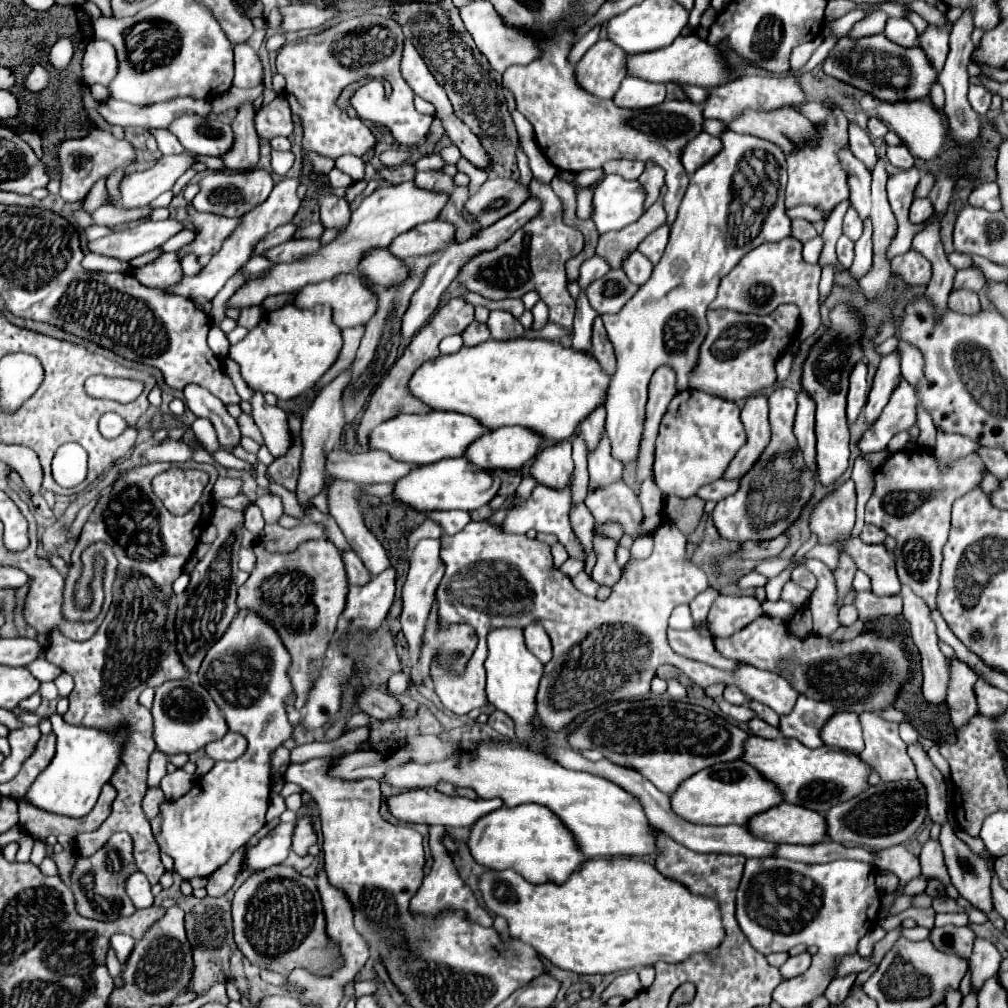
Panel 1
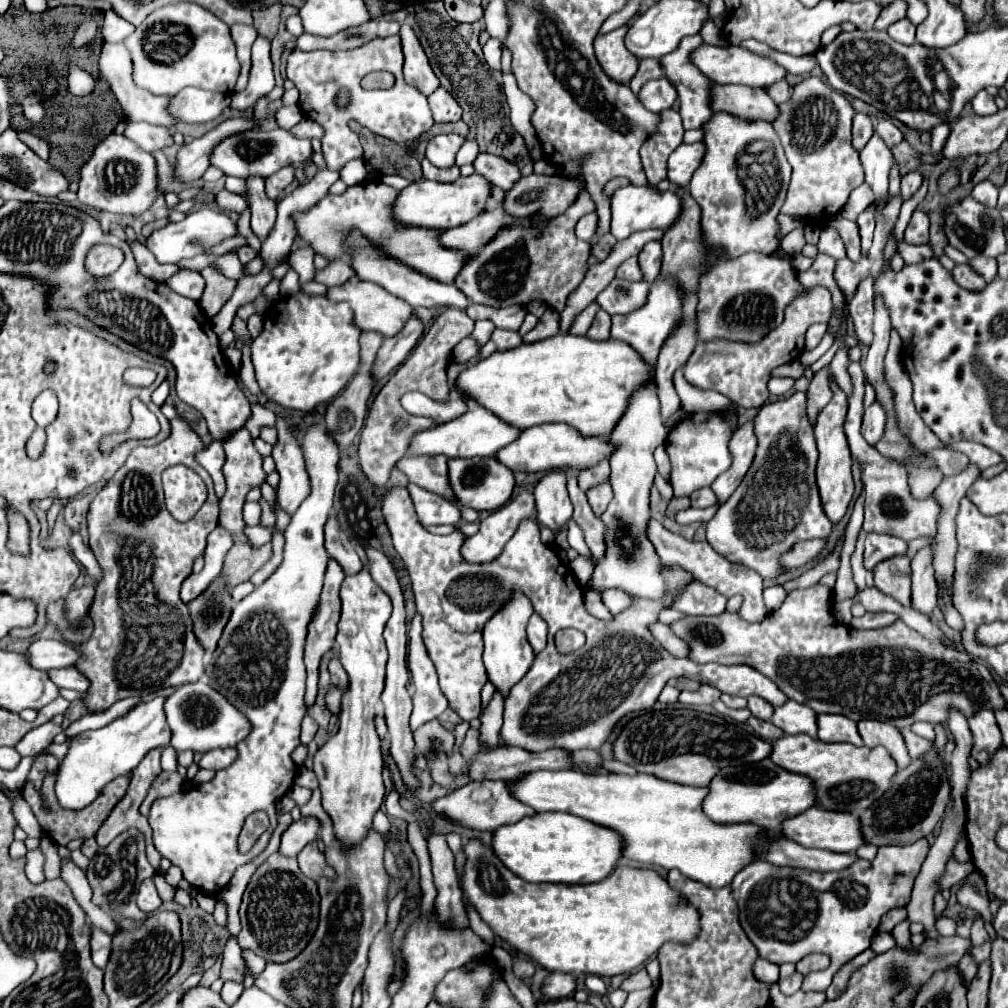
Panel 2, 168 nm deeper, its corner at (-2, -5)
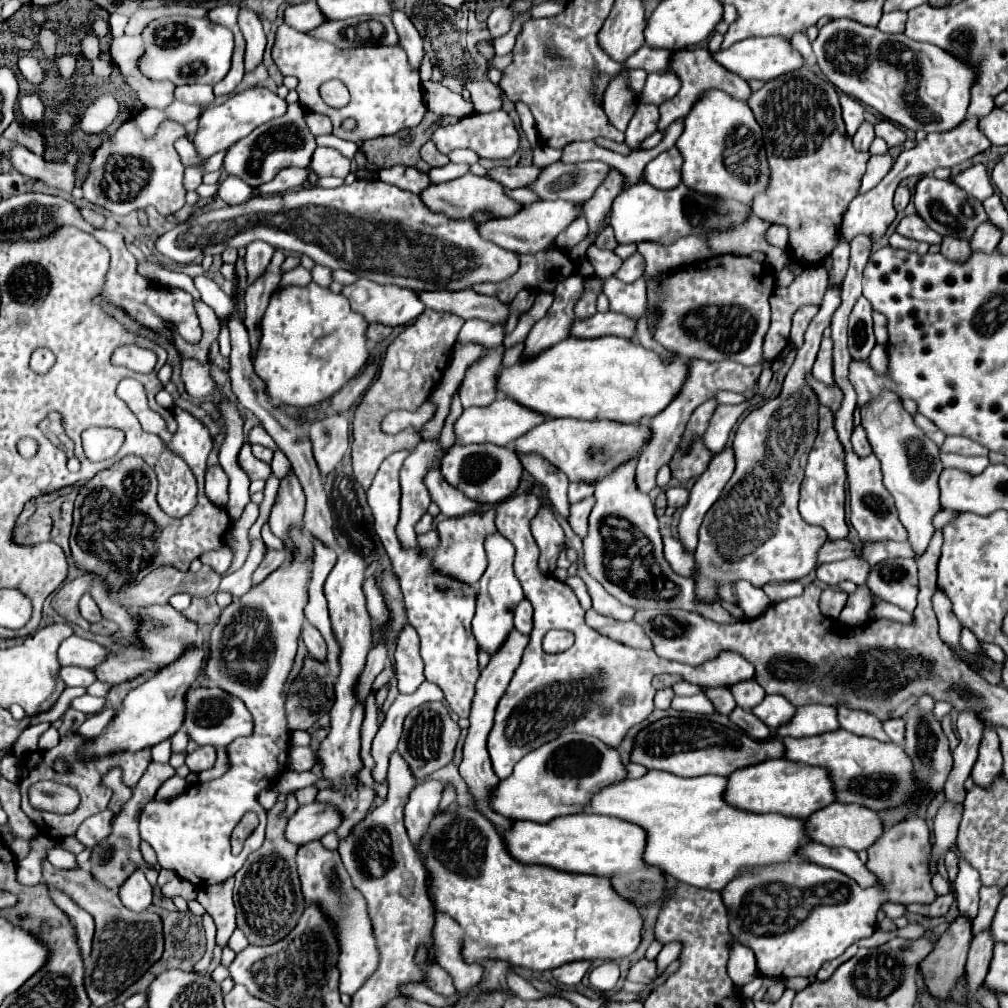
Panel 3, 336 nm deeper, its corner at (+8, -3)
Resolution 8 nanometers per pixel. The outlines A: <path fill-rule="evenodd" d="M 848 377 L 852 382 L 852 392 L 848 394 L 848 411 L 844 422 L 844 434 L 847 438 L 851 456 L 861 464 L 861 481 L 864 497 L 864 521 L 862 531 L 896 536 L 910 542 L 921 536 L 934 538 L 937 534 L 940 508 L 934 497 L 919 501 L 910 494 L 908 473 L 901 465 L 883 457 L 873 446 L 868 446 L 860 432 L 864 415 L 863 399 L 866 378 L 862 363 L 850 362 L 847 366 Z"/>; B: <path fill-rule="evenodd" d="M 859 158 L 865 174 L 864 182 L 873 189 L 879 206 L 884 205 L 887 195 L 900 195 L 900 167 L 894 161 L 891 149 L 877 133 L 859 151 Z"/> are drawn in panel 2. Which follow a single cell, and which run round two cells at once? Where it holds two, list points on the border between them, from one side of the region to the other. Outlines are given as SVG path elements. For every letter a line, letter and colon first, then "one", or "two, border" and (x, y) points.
A: one
B: two, border (894, 161), (890, 166), (887, 176), (888, 194)

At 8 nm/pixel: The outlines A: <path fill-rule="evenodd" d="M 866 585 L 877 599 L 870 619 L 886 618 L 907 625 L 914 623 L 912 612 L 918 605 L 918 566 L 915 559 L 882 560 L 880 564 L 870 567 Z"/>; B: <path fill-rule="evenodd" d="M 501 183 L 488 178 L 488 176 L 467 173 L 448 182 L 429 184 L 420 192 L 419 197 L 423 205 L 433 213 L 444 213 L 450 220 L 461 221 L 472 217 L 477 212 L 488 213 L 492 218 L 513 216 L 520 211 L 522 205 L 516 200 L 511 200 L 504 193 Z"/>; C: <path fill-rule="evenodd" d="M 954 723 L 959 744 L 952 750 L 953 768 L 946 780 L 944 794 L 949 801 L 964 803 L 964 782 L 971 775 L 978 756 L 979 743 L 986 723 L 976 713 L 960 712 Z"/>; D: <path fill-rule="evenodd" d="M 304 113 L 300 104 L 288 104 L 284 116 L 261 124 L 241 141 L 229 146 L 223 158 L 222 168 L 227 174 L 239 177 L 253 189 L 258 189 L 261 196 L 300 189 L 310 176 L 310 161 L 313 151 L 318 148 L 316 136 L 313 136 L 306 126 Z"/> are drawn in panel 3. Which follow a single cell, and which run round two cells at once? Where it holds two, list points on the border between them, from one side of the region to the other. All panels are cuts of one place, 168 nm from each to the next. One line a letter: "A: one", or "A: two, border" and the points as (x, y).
A: two, border (877, 600), (879, 598), (883, 599), (911, 613)
B: one
C: one
D: two, border (308, 168), (297, 166), (284, 167), (258, 188)

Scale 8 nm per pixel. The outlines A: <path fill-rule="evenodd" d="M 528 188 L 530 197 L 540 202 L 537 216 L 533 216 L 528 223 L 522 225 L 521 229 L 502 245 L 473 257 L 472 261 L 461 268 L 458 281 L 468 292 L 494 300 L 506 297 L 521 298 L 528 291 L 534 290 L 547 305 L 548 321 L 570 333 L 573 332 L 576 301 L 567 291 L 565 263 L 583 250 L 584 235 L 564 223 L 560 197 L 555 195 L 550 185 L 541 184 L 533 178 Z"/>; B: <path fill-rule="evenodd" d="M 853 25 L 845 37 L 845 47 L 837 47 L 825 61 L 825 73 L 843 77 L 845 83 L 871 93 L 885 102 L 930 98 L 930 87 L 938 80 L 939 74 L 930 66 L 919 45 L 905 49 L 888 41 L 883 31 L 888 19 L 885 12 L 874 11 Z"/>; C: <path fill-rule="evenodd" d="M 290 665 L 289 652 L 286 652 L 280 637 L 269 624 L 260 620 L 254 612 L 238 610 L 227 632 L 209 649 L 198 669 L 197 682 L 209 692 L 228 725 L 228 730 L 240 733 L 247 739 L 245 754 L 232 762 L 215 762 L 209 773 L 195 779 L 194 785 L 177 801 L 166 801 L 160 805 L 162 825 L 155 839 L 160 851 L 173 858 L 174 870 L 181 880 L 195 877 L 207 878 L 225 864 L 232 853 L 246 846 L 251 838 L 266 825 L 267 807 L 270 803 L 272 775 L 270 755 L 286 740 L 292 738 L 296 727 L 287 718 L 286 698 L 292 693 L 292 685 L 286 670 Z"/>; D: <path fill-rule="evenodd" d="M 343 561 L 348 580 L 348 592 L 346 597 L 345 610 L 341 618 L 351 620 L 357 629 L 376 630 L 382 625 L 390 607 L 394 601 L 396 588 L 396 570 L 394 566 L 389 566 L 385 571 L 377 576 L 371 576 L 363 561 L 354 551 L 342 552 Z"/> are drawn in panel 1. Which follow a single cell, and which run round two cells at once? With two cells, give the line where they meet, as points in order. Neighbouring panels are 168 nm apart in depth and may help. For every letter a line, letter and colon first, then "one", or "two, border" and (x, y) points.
A: one
B: two, border (881, 34), (877, 33), (855, 39), (846, 37)
C: one
D: two, border (372, 576), (364, 585), (348, 585)

